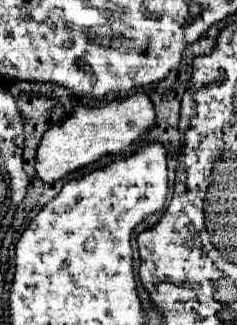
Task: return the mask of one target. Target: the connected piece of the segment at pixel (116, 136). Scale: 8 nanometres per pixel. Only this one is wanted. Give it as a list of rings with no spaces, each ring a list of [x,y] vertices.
[[[134,94],[124,100],[114,100],[100,108],[78,106],[62,124],[54,124],[44,134],[36,154],[36,172],[44,182],[54,182],[98,162],[102,156],[120,154],[128,146],[138,144],[154,126],[154,120],[156,110],[146,94]]]

